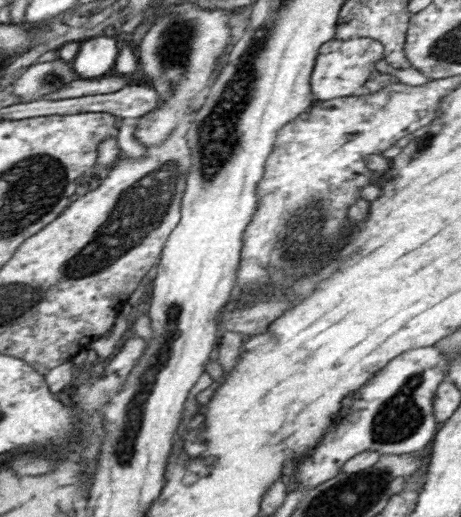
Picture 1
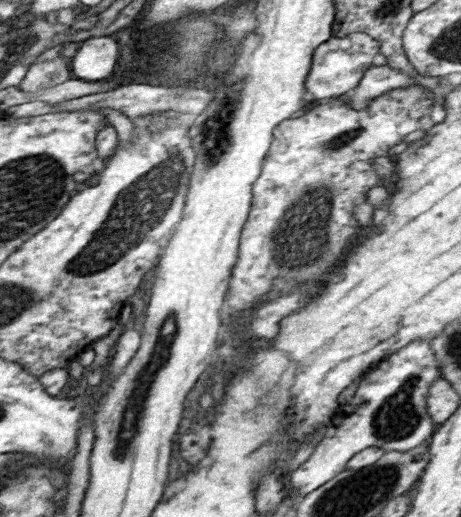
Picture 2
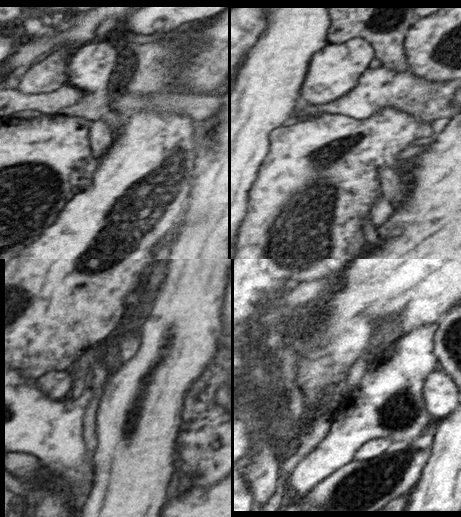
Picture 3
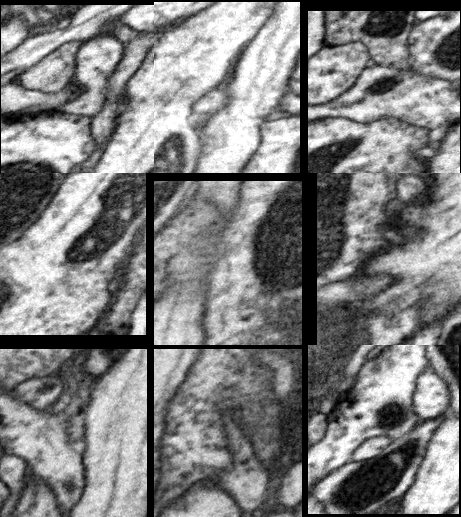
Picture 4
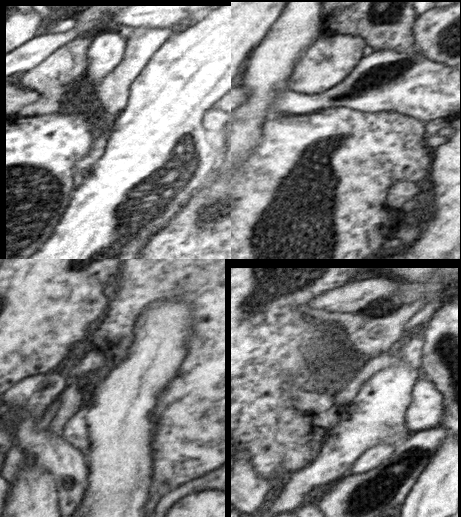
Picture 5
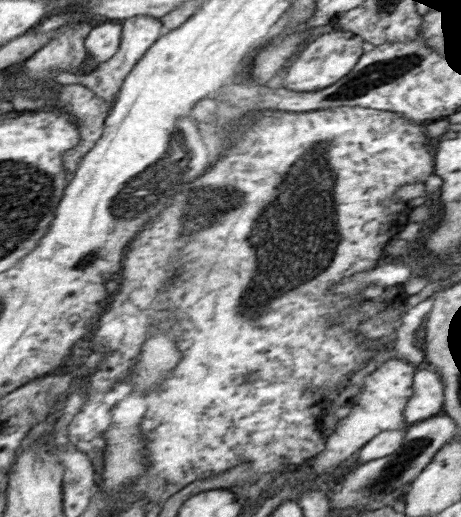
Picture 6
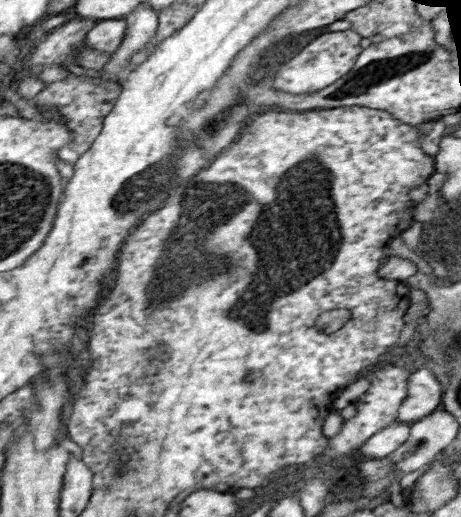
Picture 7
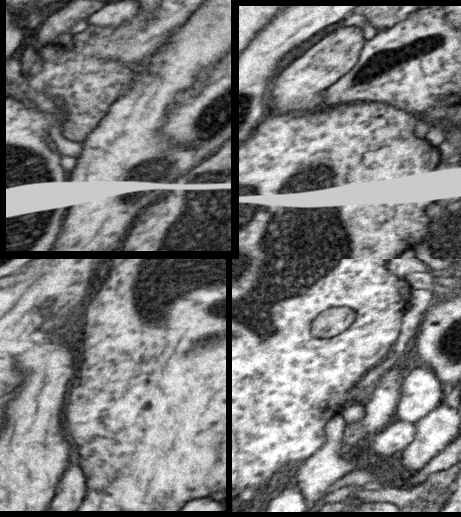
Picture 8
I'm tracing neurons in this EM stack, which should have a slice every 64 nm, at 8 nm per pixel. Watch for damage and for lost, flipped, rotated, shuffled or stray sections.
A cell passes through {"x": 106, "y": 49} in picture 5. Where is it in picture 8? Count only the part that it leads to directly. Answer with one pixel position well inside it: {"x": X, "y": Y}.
{"x": 117, "y": 13}

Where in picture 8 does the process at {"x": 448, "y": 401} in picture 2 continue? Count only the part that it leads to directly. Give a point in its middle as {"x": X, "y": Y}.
{"x": 422, "y": 390}

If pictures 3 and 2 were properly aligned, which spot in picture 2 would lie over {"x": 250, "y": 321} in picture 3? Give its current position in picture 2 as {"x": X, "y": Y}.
{"x": 247, "y": 327}

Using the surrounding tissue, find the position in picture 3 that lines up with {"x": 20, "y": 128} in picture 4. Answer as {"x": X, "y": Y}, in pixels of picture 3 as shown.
{"x": 16, "y": 131}

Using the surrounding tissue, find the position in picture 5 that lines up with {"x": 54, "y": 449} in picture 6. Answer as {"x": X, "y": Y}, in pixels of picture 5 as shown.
{"x": 48, "y": 449}

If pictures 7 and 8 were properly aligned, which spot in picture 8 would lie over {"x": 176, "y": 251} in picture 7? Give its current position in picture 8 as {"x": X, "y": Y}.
{"x": 182, "y": 244}

